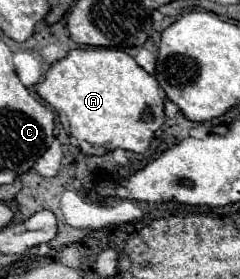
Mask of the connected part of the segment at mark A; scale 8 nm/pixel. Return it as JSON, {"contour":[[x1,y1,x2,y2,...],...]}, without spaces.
{"contour":[[78,47,69,51,65,59,53,63,47,71,43,83,35,87,37,95,49,103,63,125,63,129,77,139,77,145,83,155,105,155,115,149,125,149,133,153,145,153,155,137,155,133,165,123,163,89,155,77,143,71,133,57,129,57,123,49,109,47]]}

